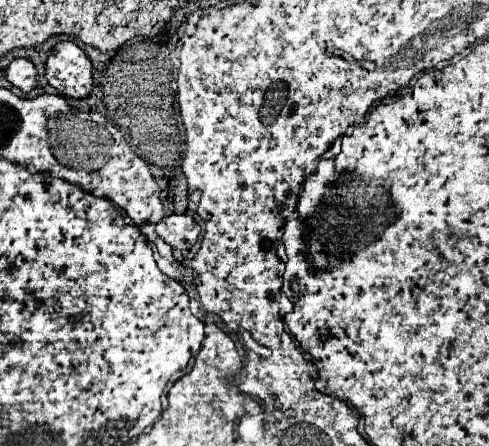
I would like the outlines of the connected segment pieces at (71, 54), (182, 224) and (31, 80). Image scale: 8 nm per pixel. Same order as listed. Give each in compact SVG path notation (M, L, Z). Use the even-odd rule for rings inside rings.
M73 41L59 43L45 65L47 81L61 95L71 99L87 99L93 89L91 59Z
M169 215L157 223L157 235L175 249L191 249L199 239L201 227L191 215Z
M19 57L19 59L11 61L11 65L7 67L5 73L7 73L7 79L23 93L29 93L31 89L37 87L37 69L29 59Z

